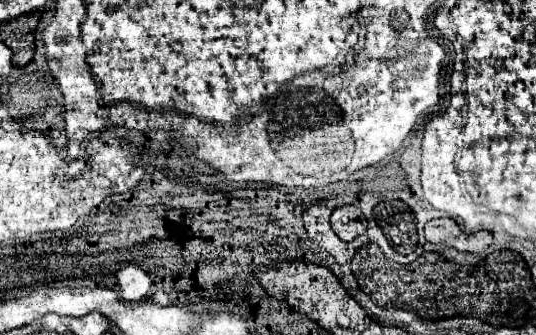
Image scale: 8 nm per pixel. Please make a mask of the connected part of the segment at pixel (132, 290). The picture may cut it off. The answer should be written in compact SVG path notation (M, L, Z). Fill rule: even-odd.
M127 265L117 271L117 281L121 287L121 299L125 301L143 301L153 285L149 275L137 265Z

